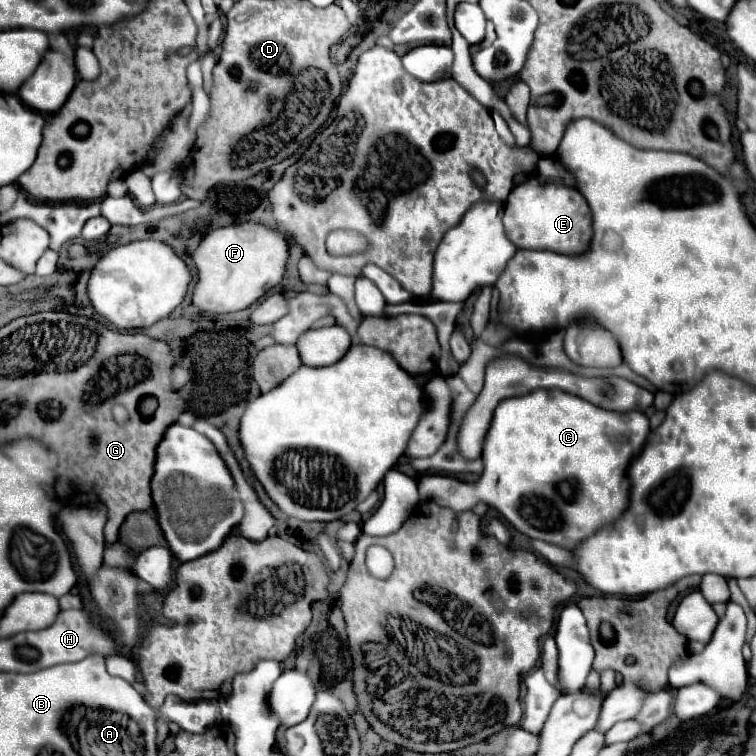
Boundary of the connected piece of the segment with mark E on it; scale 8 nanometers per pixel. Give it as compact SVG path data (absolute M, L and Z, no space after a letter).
M530 174L522 184L514 186L506 200L504 228L516 248L582 254L590 244L592 218L584 196L576 188L568 188L552 180L542 180L538 174Z

